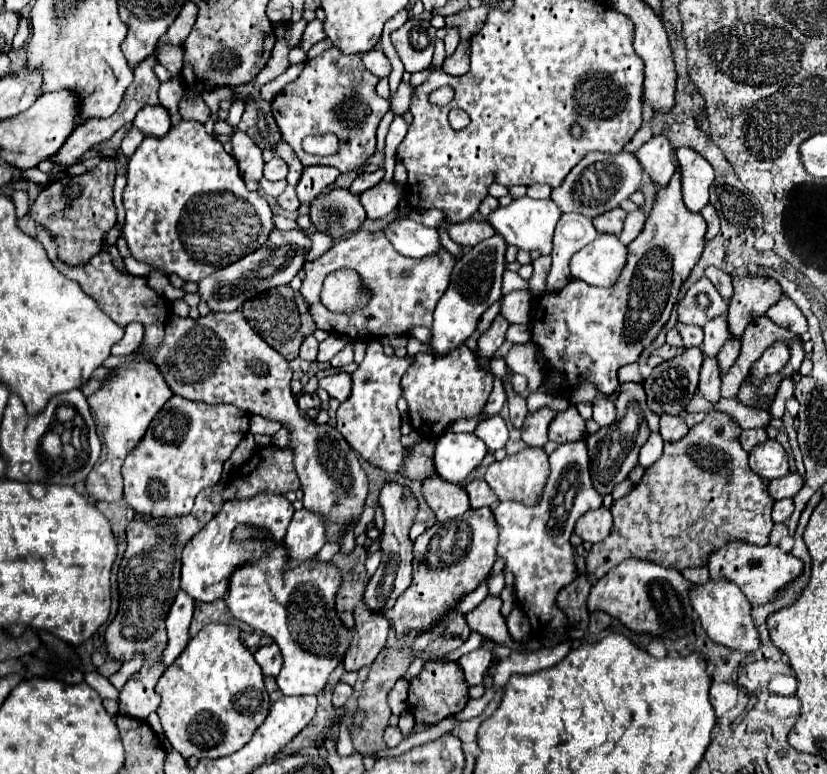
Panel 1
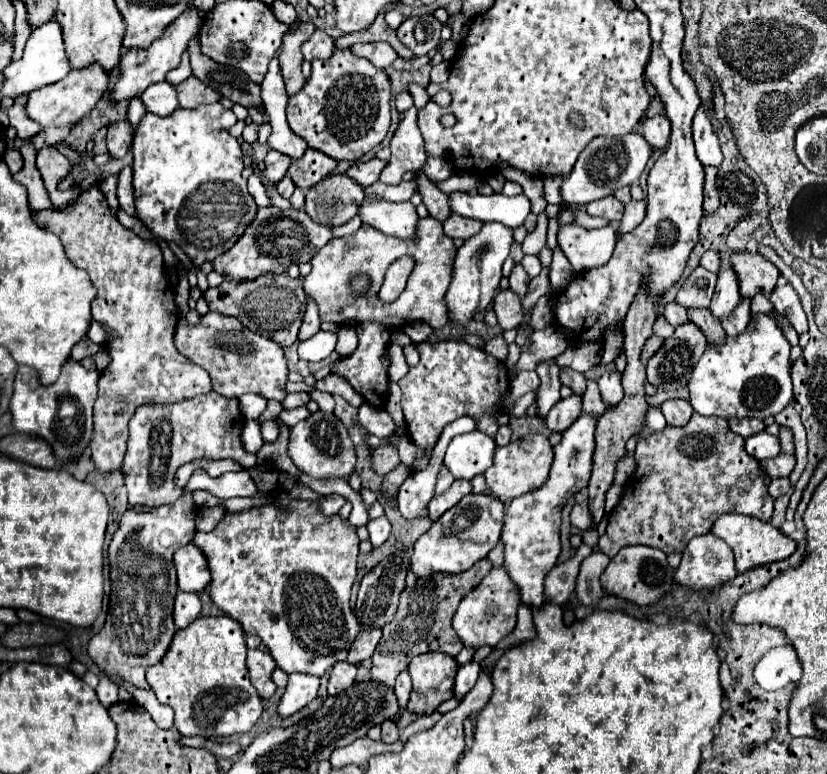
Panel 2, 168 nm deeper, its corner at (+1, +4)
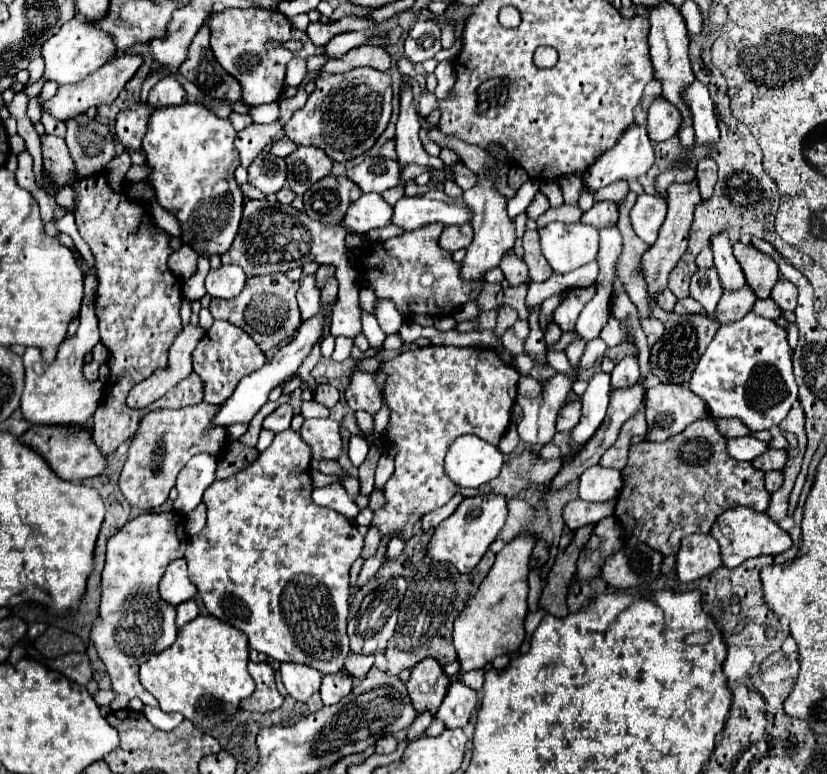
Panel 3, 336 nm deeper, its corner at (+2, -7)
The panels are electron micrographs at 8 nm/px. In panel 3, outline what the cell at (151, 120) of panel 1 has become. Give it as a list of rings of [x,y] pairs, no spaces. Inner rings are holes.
[[[176,75],[160,79],[148,95],[148,103],[152,107],[166,107],[166,105],[182,105],[186,101],[186,91],[178,83]]]

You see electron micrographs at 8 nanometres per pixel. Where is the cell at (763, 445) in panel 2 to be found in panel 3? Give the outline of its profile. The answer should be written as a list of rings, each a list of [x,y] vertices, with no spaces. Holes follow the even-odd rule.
[[[746,435],[746,437],[738,437],[738,439],[730,439],[726,443],[728,455],[738,459],[738,461],[752,461],[754,455],[760,455],[762,451],[766,451],[766,443]]]

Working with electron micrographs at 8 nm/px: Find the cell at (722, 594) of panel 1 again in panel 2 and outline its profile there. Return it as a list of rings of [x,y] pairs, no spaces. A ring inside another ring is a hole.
[[[711,534],[697,536],[687,544],[681,566],[675,572],[675,580],[691,590],[715,590],[731,584],[735,576],[731,548]]]

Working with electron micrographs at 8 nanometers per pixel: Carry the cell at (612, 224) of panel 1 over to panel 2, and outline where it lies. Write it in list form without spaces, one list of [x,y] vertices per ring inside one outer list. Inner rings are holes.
[[[607,196],[603,200],[597,200],[597,202],[591,202],[585,206],[587,208],[587,214],[591,216],[601,216],[609,222],[619,222],[621,216],[623,216],[623,204],[619,200],[615,200],[613,196]]]

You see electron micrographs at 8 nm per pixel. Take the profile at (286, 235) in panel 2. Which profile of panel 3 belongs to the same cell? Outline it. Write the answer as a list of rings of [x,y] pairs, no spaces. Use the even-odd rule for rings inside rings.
[[[274,199],[266,201],[246,201],[242,211],[242,221],[238,235],[234,237],[230,249],[222,255],[222,263],[238,263],[246,275],[266,275],[266,273],[286,273],[292,267],[302,267],[304,263],[318,261],[320,265],[334,265],[338,272],[338,303],[332,311],[332,337],[344,335],[354,339],[362,333],[360,307],[358,307],[358,275],[354,269],[354,259],[346,249],[346,227],[334,223],[320,223],[298,211],[292,205],[282,205]]]

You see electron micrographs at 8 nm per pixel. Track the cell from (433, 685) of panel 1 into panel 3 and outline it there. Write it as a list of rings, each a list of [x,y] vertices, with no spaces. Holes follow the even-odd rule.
[[[432,657],[422,659],[418,665],[412,667],[412,675],[406,683],[408,695],[412,699],[412,705],[418,713],[422,711],[432,711],[436,713],[448,687],[448,675],[440,667],[440,663]]]

